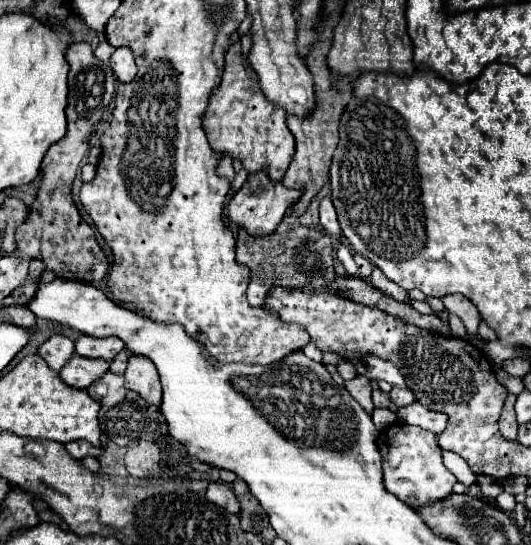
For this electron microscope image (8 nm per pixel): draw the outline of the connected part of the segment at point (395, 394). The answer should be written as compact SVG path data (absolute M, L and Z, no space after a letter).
M393 388L389 392L389 398L397 408L403 408L403 406L409 406L409 404L415 402L415 396L413 396L413 392L409 388Z

